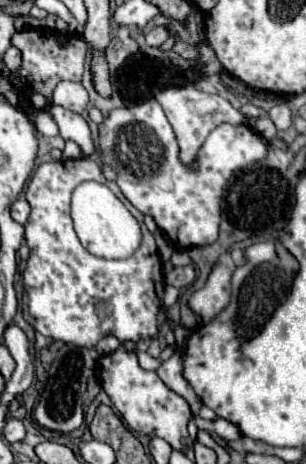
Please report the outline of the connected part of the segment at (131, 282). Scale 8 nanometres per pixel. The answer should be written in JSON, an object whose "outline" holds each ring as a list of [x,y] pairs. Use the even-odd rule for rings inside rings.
{"outline":[[[78,158],[78,160],[52,160],[52,162],[44,162],[36,168],[30,184],[28,184],[28,190],[26,190],[26,200],[32,208],[30,216],[28,216],[28,222],[24,224],[26,228],[26,244],[30,246],[30,258],[26,262],[26,270],[22,274],[22,280],[24,280],[24,312],[28,314],[30,318],[30,324],[34,326],[34,330],[38,330],[40,334],[52,338],[52,340],[62,340],[66,344],[74,344],[74,346],[84,346],[84,348],[94,348],[96,342],[106,336],[106,334],[112,334],[116,336],[120,342],[126,342],[126,340],[132,340],[132,342],[138,342],[138,340],[150,340],[152,336],[156,336],[158,332],[158,314],[162,312],[162,292],[164,292],[164,274],[162,274],[162,262],[160,262],[160,256],[158,256],[158,250],[156,250],[156,242],[154,242],[154,236],[148,232],[148,228],[144,226],[142,220],[138,220],[142,224],[142,232],[144,232],[144,240],[142,240],[142,246],[126,260],[104,260],[104,258],[98,258],[98,256],[92,256],[78,240],[74,228],[72,228],[72,218],[70,218],[70,196],[72,196],[72,190],[80,184],[80,182],[86,182],[86,180],[98,180],[106,186],[112,186],[112,190],[116,192],[116,196],[120,200],[126,200],[124,194],[120,192],[118,184],[116,182],[110,182],[102,176],[100,172],[100,166],[94,162],[94,160],[88,160],[88,158]]]}

